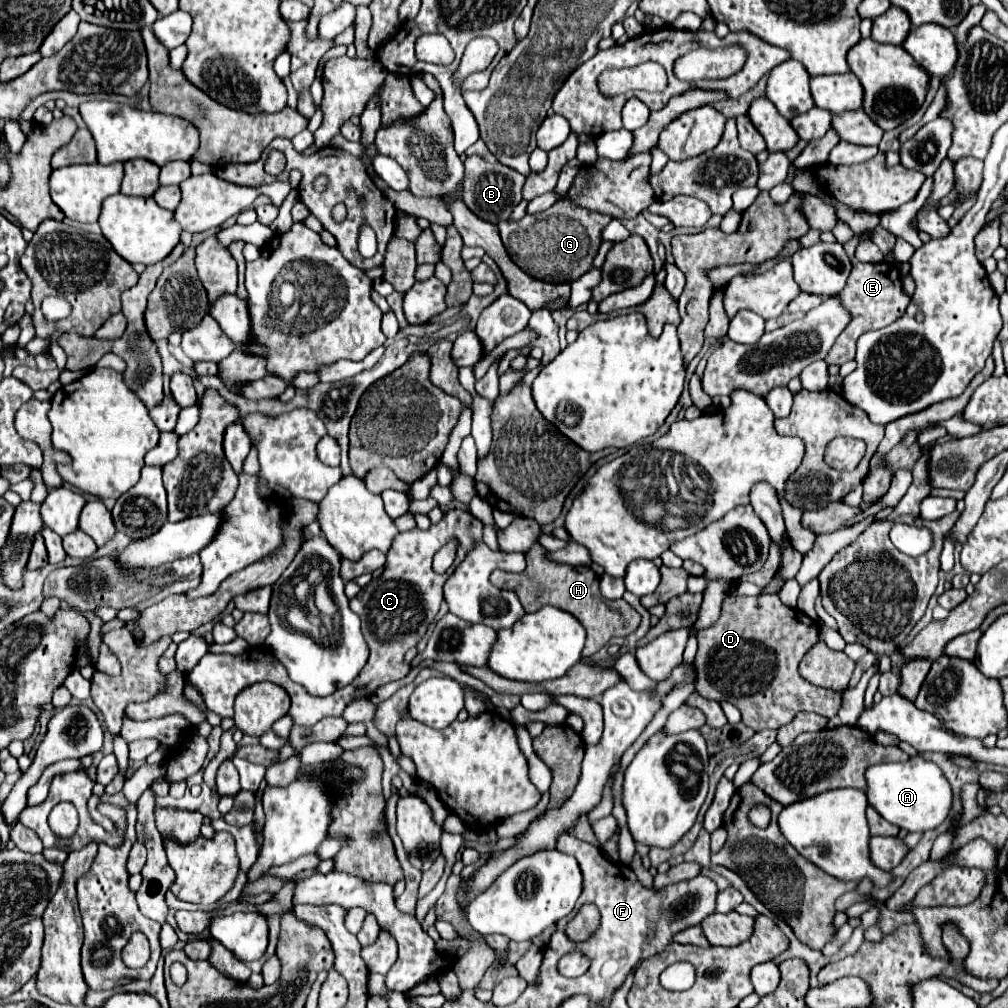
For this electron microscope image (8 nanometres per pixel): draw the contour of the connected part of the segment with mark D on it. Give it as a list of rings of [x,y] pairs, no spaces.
[[[728,595],[718,621],[696,631],[696,691],[706,699],[736,705],[742,713],[742,723],[754,731],[780,729],[800,711],[832,719],[840,709],[842,693],[808,685],[798,673],[800,659],[814,645],[814,631],[818,631],[818,623],[784,605],[778,595]]]

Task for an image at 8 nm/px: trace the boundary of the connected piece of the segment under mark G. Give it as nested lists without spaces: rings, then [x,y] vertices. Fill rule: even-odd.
[[[558,201],[542,213],[524,215],[518,221],[502,221],[498,225],[502,243],[510,259],[528,275],[542,281],[576,281],[582,277],[594,261],[594,255],[600,247],[602,227],[612,217],[588,211],[572,201]]]

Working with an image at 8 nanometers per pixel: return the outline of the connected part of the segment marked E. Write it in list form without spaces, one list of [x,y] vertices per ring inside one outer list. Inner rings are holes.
[[[854,263],[848,283],[842,289],[842,293],[838,293],[838,295],[844,301],[844,307],[850,311],[852,321],[848,323],[844,333],[840,333],[840,337],[828,351],[826,363],[830,363],[830,365],[842,365],[842,363],[854,359],[858,337],[870,329],[878,329],[878,327],[886,327],[886,325],[894,323],[898,317],[902,317],[902,313],[910,301],[910,297],[902,289],[898,267],[892,267],[888,263]]]

